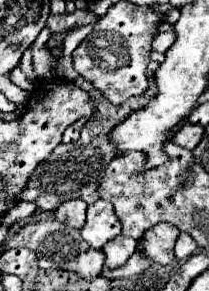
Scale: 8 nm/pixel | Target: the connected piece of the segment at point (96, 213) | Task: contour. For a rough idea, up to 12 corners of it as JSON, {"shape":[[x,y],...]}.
{"shape":[[111,203],[89,205],[81,237],[101,249],[121,233]]}

